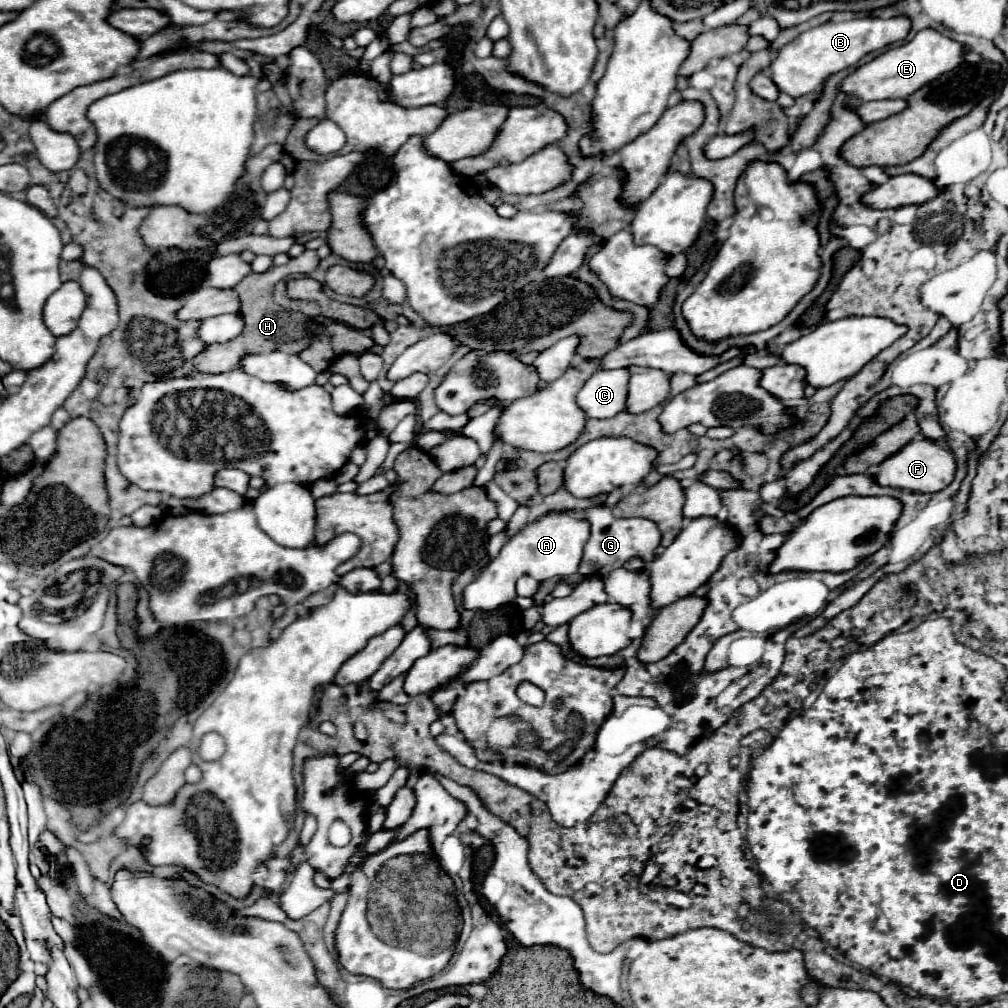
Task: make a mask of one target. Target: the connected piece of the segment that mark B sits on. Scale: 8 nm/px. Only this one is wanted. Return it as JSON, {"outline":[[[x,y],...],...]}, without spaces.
{"outline":[[[866,16],[860,20],[846,20],[846,22],[826,22],[808,32],[802,32],[790,44],[786,44],[778,58],[772,62],[772,80],[778,88],[794,98],[810,94],[818,90],[832,74],[854,68],[860,58],[870,52],[878,52],[894,42],[900,42],[908,36],[912,22],[908,16],[894,16],[894,18],[880,18],[880,16]]]}

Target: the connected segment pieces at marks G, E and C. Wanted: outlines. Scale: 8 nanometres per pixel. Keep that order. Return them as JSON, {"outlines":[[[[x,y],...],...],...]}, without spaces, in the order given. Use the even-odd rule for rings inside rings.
{"outlines":[[[[594,506],[580,512],[592,526],[590,538],[584,546],[584,558],[580,564],[580,574],[584,576],[606,576],[616,568],[622,568],[630,558],[640,558],[644,564],[654,560],[654,550],[660,546],[660,532],[652,520],[646,518],[614,518],[610,508]]],[[[928,28],[922,30],[910,40],[908,44],[902,44],[898,48],[890,48],[866,66],[856,68],[852,74],[848,74],[840,86],[842,92],[848,92],[864,102],[870,100],[886,100],[886,98],[908,98],[912,96],[918,88],[930,84],[938,76],[954,70],[964,62],[966,46]]],[[[628,368],[596,372],[578,392],[578,406],[588,414],[588,418],[614,418],[626,410],[628,380]]]]}

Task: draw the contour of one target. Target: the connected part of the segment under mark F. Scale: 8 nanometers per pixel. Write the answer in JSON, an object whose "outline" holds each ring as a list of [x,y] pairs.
{"outline":[[[916,436],[910,444],[906,444],[906,448],[902,448],[902,452],[896,452],[894,456],[886,458],[880,464],[880,472],[876,474],[876,478],[882,486],[932,494],[944,490],[954,480],[954,474],[956,474],[954,454],[946,448],[940,448],[936,442],[932,442],[926,436]]]}

